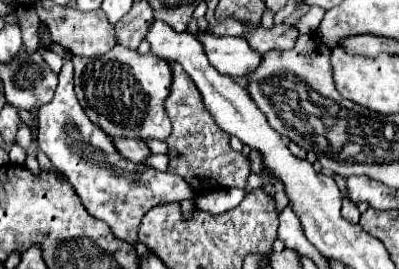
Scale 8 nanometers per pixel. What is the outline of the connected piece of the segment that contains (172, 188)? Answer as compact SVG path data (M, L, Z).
M71 55L63 59L63 69L59 73L59 85L53 101L39 109L37 143L39 149L51 159L53 167L67 175L69 183L81 197L83 207L93 217L105 221L111 227L113 235L131 245L139 243L139 223L151 207L183 199L195 200L199 195L179 175L155 171L141 163L133 163L117 153L109 135L93 125L85 111L79 107L73 91Z

